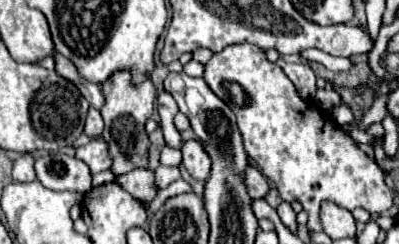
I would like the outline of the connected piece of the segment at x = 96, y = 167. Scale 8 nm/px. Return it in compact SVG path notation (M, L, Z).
M91 141L83 147L79 147L75 157L85 161L93 175L107 171L113 165L113 159L109 159L109 145L105 141Z

